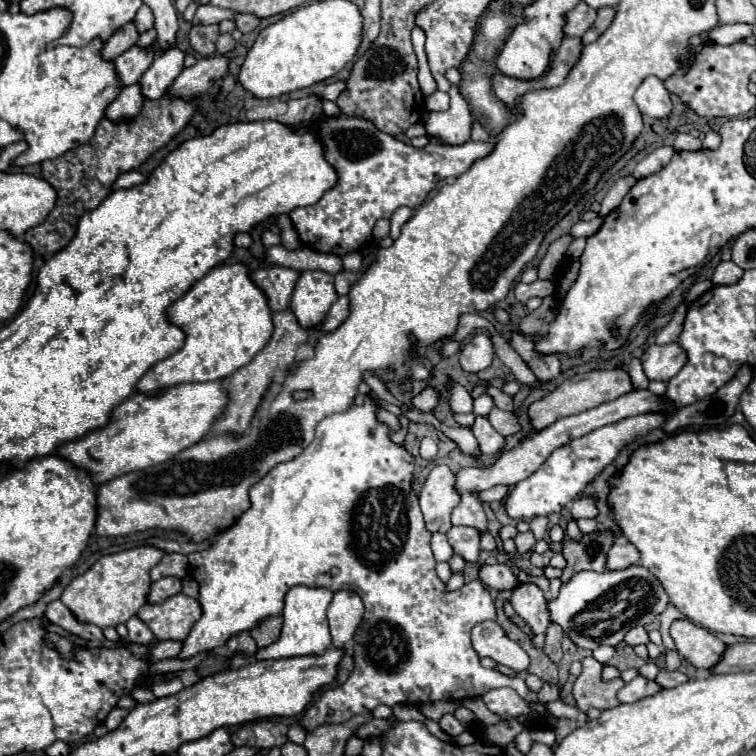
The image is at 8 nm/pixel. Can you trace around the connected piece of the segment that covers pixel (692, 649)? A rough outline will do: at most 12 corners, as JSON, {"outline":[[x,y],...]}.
{"outline":[[689,620],[671,624],[677,652],[707,670],[725,644]]}

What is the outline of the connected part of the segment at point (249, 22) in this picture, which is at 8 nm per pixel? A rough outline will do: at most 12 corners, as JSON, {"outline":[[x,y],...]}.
{"outline":[[237,14],[233,18],[237,30],[253,32],[261,20],[255,16]]}

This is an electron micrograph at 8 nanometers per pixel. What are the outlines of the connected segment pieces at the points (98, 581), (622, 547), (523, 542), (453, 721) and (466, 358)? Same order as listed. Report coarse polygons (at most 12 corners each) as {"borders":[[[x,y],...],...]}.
{"borders":[[[153,546],[103,556],[63,592],[83,624],[125,624],[147,602]],[[617,536],[607,568],[619,570],[639,564],[639,550]],[[523,532],[515,536],[517,552],[525,554],[533,550],[533,532]],[[445,714],[439,724],[451,734],[459,736],[465,728],[453,716]],[[485,334],[461,350],[461,368],[477,374],[491,366],[495,352]]]}

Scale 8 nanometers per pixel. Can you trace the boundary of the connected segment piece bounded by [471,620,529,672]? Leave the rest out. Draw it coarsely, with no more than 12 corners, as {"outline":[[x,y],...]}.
{"outline":[[493,620],[471,630],[479,656],[517,672],[529,666],[527,652]]}

